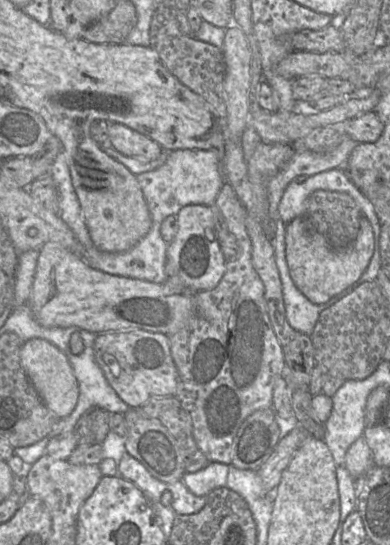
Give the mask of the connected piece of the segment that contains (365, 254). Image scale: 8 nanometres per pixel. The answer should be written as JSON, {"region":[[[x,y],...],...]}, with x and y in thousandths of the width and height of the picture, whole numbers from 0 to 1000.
{"region":[[[931,394],[908,442],[879,455],[854,455],[833,437],[795,428],[777,398],[762,398],[731,415],[731,475],[756,527],[805,558],[828,558],[908,521],[941,492],[959,462],[959,429]]]}

